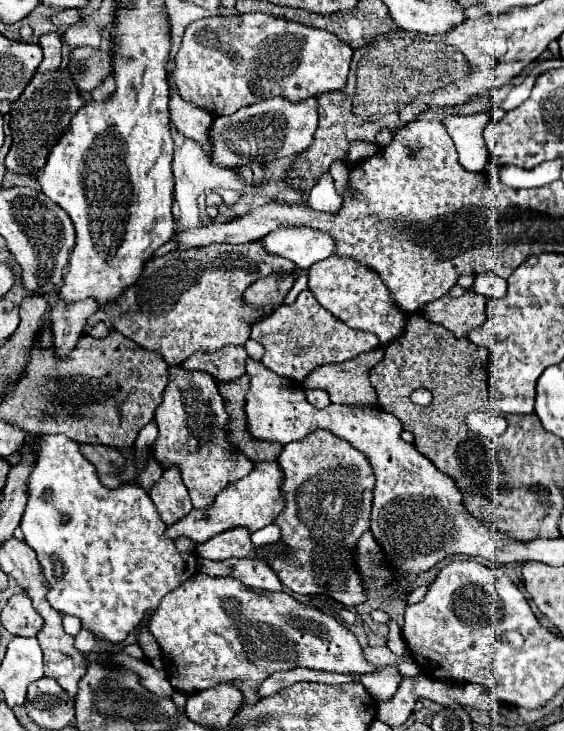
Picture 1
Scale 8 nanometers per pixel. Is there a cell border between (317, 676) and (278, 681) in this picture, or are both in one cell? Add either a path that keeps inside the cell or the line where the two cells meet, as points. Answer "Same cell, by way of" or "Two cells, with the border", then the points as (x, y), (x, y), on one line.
Same cell, by way of (286, 679)

